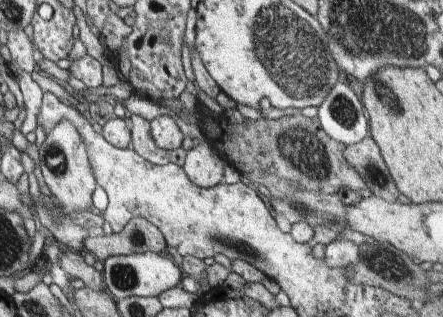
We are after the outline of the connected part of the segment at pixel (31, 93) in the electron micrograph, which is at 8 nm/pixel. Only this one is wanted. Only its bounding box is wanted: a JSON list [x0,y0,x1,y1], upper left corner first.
[16,69,43,136]

